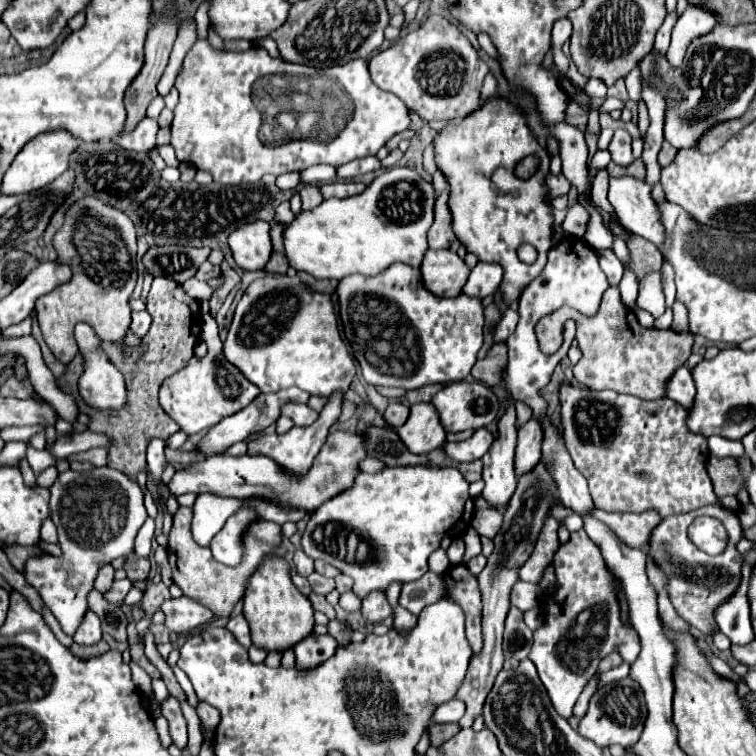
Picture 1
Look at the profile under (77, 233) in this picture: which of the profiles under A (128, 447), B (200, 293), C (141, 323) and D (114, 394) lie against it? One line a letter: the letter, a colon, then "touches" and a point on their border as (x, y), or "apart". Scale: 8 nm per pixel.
A: touches (112, 340)
B: apart
C: touches (130, 321)
D: touches (92, 327)

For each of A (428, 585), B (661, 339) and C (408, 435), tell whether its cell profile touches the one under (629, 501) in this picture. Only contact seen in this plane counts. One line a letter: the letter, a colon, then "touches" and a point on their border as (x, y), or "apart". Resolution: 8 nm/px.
A: apart
B: touches (621, 393)
C: apart

